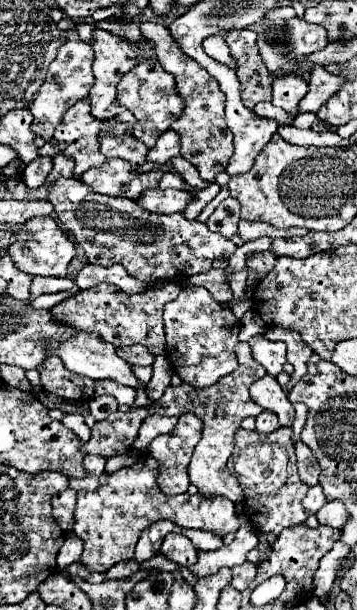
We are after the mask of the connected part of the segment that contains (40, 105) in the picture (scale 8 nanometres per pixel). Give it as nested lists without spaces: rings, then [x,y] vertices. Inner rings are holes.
[[[69,31],[63,47],[59,49],[57,57],[51,61],[45,83],[39,87],[39,91],[35,93],[33,101],[29,103],[29,111],[33,115],[33,131],[41,137],[53,137],[53,131],[57,127],[57,123],[61,121],[63,113],[73,107],[77,101],[85,99],[89,95],[89,89],[95,83],[93,71],[91,71],[91,63],[93,63],[93,47],[83,43],[75,31]]]

